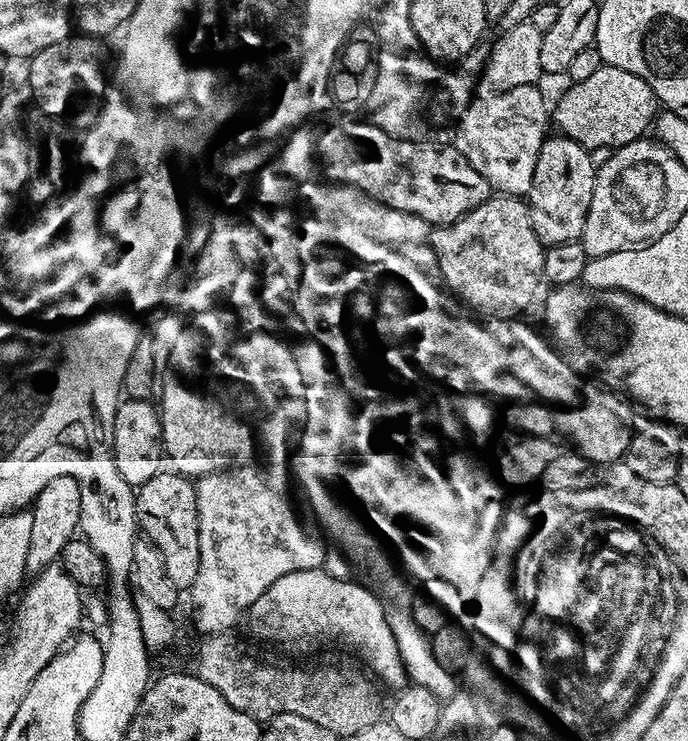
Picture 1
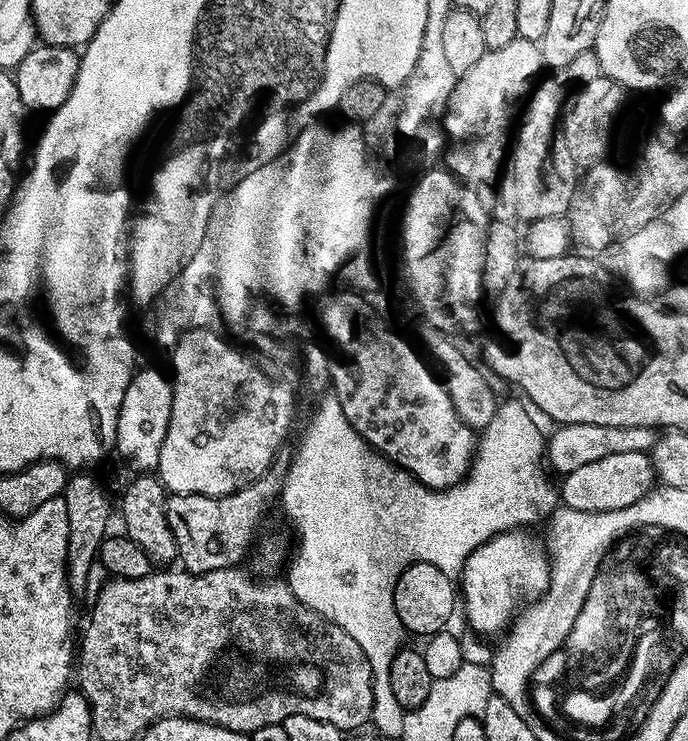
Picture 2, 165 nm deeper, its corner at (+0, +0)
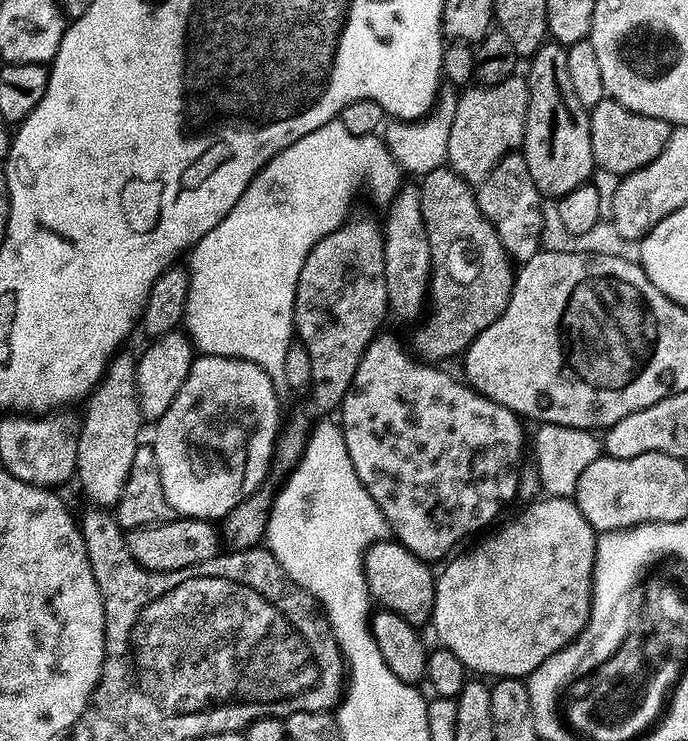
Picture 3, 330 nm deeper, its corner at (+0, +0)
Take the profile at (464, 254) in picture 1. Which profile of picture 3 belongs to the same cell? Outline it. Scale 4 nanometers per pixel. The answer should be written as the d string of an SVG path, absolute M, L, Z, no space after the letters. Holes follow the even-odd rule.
M451 167L436 168L419 181L422 198L422 218L430 242L432 279L430 281L430 311L423 317L424 325L412 336L415 355L425 362L444 362L447 356L459 357L469 344L506 310L512 293L514 264L502 246L494 226L482 214L473 185L465 182Z

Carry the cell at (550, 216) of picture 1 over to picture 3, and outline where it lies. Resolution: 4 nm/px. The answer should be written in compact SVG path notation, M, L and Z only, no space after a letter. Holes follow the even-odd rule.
M545 42L542 47L530 57L528 68L528 76L526 75L526 99L528 101L528 117L524 119L524 142L522 145L522 154L526 158L526 166L530 170L530 178L534 178L534 186L540 191L541 197L559 198L570 194L570 190L574 190L578 186L589 183L591 172L594 172L592 163L592 151L590 150L590 122L588 121L589 109L582 106L582 102L578 102L578 97L574 95L574 89L570 83L570 77L566 70L566 47L555 42Z

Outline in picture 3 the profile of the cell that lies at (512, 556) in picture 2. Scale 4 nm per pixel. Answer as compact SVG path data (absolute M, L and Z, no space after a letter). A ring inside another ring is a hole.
M537 498L525 508L528 509L518 513L509 524L501 523L492 530L497 532L489 531L483 537L485 540L469 552L453 555L436 576L430 624L436 627L436 636L440 639L437 641L458 654L469 673L484 678L527 678L546 658L573 643L588 625L588 616L592 613L596 529L582 518L582 510L578 510L572 498Z

